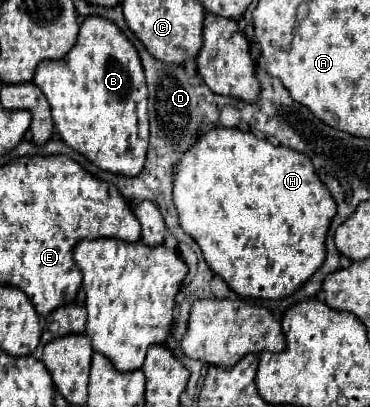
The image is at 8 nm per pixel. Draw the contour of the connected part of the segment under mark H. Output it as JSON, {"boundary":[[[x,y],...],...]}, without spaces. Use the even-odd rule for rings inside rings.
{"boundary":[[[211,128],[205,134],[201,134],[201,138],[175,164],[173,202],[175,202],[177,214],[179,214],[181,228],[199,244],[203,256],[205,256],[205,262],[209,264],[213,274],[219,274],[229,284],[229,288],[233,292],[237,292],[239,296],[285,298],[285,296],[293,294],[303,282],[307,282],[325,260],[325,236],[327,236],[327,228],[335,216],[335,200],[331,198],[329,190],[319,180],[319,176],[315,174],[315,168],[305,154],[295,152],[295,150],[285,148],[285,146],[275,146],[267,138],[259,138],[253,132],[245,132],[241,128]]]}

